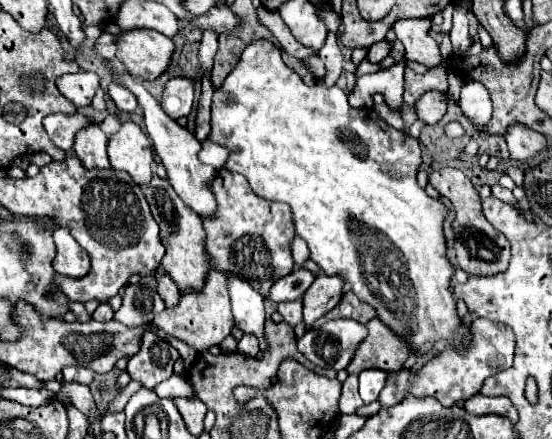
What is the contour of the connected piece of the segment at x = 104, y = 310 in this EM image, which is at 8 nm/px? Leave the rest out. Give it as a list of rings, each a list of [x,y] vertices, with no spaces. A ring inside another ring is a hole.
[[[102,302],[102,304],[96,308],[96,312],[92,314],[92,318],[98,320],[98,322],[108,322],[108,320],[112,320],[112,316],[114,316],[114,310],[112,310],[110,304],[106,304],[106,302]]]

